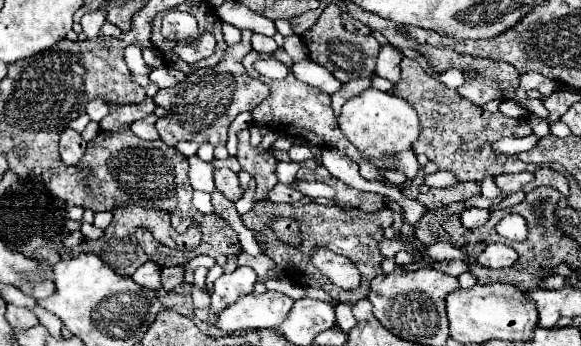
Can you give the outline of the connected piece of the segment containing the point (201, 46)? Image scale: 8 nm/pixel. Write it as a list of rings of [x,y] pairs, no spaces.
[[[206,32],[206,34],[202,34],[202,36],[198,38],[198,42],[194,42],[194,44],[178,43],[178,46],[174,48],[174,52],[176,52],[182,60],[188,58],[188,60],[186,60],[188,64],[196,64],[196,62],[200,62],[200,60],[212,56],[212,54],[214,54],[214,46],[216,46],[214,36]]]

